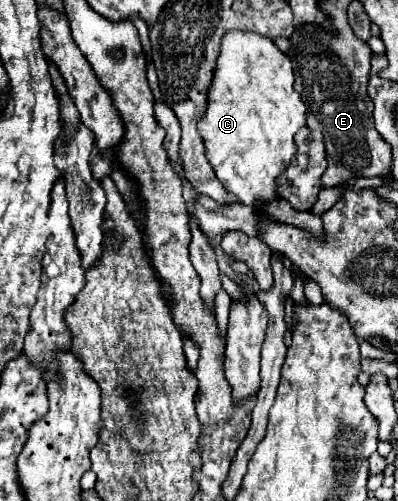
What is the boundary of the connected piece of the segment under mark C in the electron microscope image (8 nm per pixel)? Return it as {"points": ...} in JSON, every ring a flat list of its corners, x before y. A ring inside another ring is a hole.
{"points":[[228,32,224,38,222,38,222,46,220,46,220,56,218,56,218,62,216,62,216,70,214,70,214,84,212,84,212,92,208,94,208,110,204,114,204,118,200,120,200,130,202,130,202,136,204,136,204,142,206,142,206,158,208,162,212,164,214,168,214,174,218,176,218,180,224,184,224,188,230,192,230,194,236,194,236,198,242,202,242,204,256,204,256,202,270,202,270,200,276,200,278,198,278,176,284,174,284,168,288,168,292,156,296,154,296,142,294,142,294,136,300,128,306,126,306,104,302,102,300,94,294,90,294,66,292,66,292,60,288,54,280,52,278,46,268,40,266,36,260,36,260,34,252,34,252,32]]}

